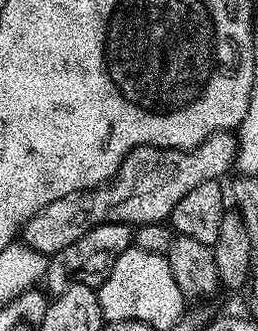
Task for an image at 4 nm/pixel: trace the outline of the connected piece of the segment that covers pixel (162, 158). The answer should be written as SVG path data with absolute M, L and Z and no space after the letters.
M225 131L208 137L197 149L161 151L151 147L135 149L120 165L110 184L95 192L75 193L62 199L54 199L42 211L38 211L22 230L23 244L41 255L51 255L70 247L74 239L82 239L86 231L104 225L107 221L121 221L124 225L139 227L169 220L180 200L198 183L220 181L223 173L233 168L238 141L231 132Z

